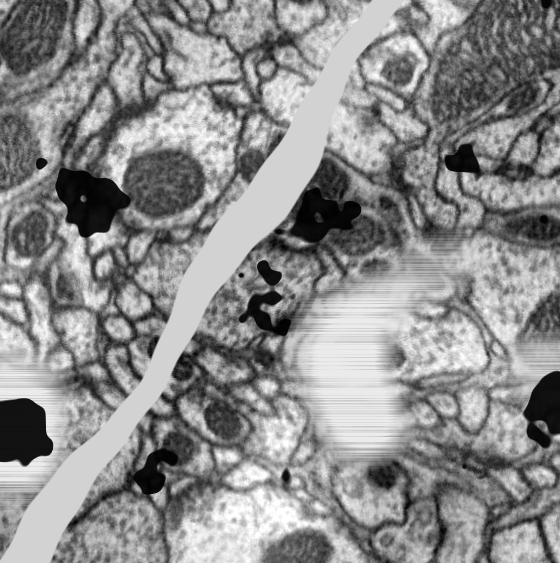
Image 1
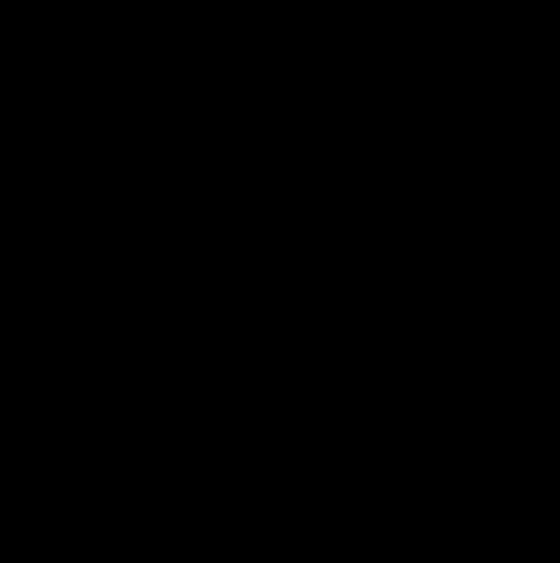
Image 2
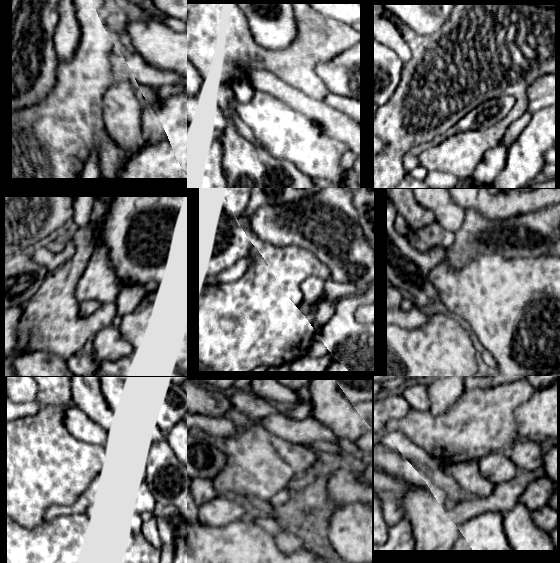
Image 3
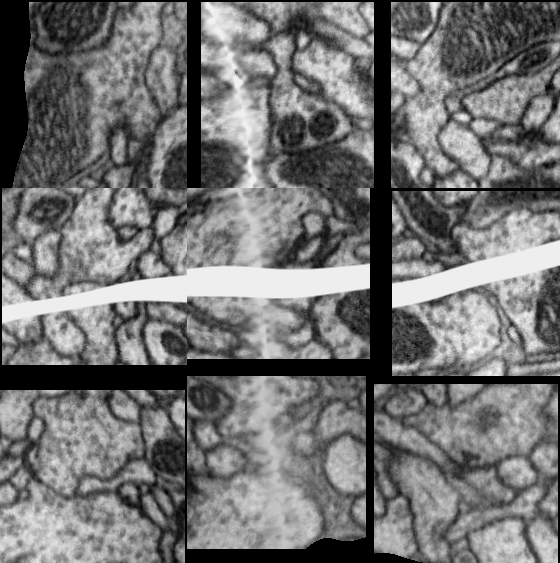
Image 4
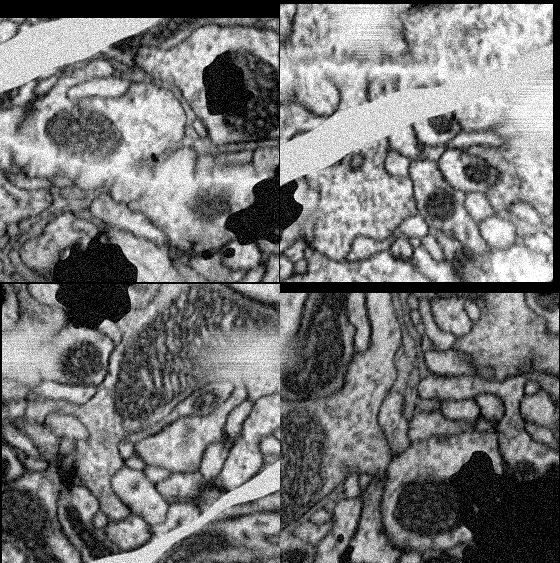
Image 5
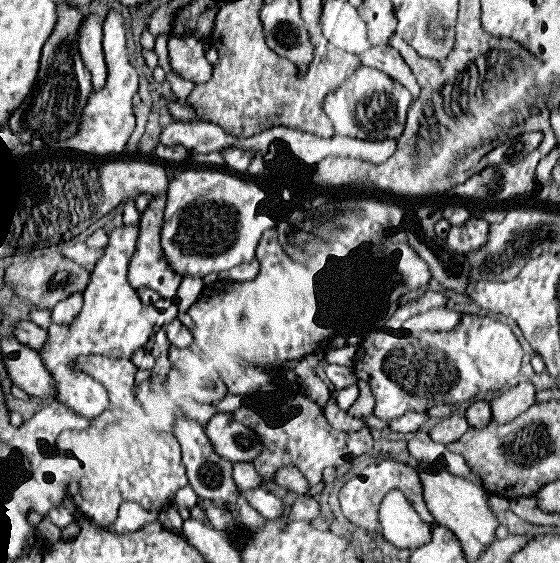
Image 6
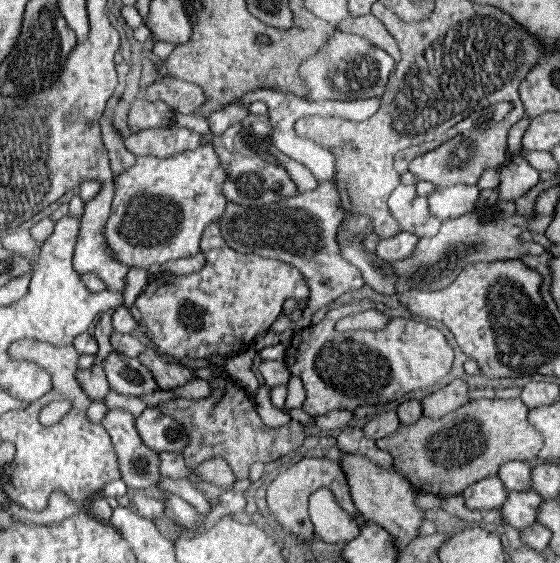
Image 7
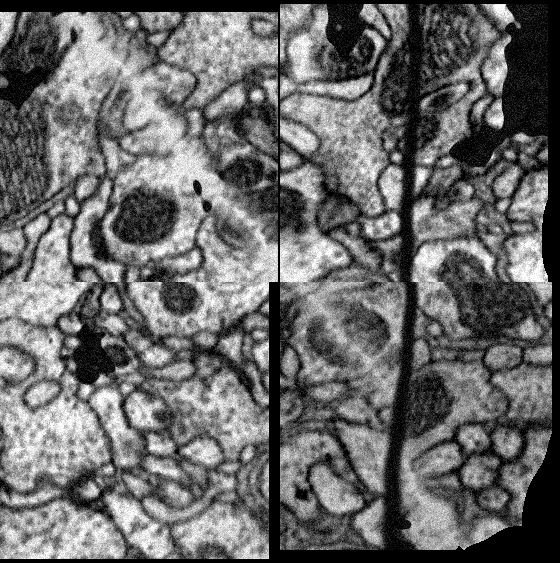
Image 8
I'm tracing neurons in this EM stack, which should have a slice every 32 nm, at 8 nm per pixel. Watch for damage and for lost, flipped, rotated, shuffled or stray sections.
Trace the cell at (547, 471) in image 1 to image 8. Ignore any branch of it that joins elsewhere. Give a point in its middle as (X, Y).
(447, 459)

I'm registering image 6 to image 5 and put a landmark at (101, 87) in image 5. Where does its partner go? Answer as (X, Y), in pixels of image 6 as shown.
(436, 320)

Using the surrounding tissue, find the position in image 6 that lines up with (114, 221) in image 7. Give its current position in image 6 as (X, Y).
(168, 232)

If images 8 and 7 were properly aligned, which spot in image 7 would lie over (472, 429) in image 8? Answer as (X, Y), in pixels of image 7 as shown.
(511, 466)

